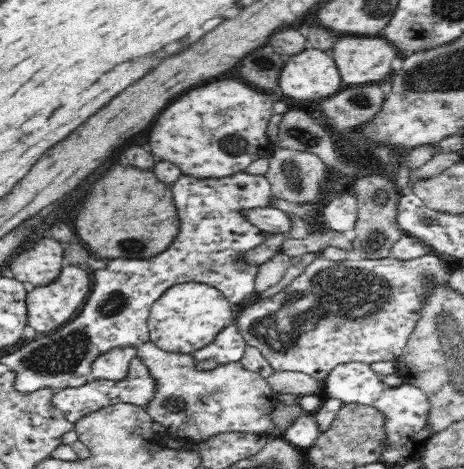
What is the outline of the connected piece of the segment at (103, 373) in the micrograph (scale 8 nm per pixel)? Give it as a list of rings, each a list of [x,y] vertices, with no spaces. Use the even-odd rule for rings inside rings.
[[[123,347],[103,352],[91,368],[91,379],[107,379],[108,381],[122,381],[127,379],[130,362],[136,356],[136,347]]]

